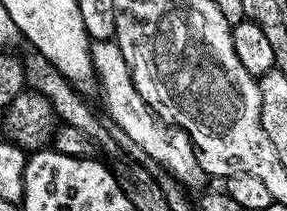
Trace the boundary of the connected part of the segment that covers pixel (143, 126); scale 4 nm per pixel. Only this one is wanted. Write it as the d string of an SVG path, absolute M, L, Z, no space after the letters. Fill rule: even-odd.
M116 41L93 42L90 45L94 75L103 94L103 102L107 110L108 119L114 127L124 134L141 150L143 150L153 161L167 168L176 180L187 188L197 190L204 186L207 181L205 170L198 164L196 151L192 143L184 134L174 130L171 126L162 122L154 113L130 78L130 70L123 58L122 50Z

